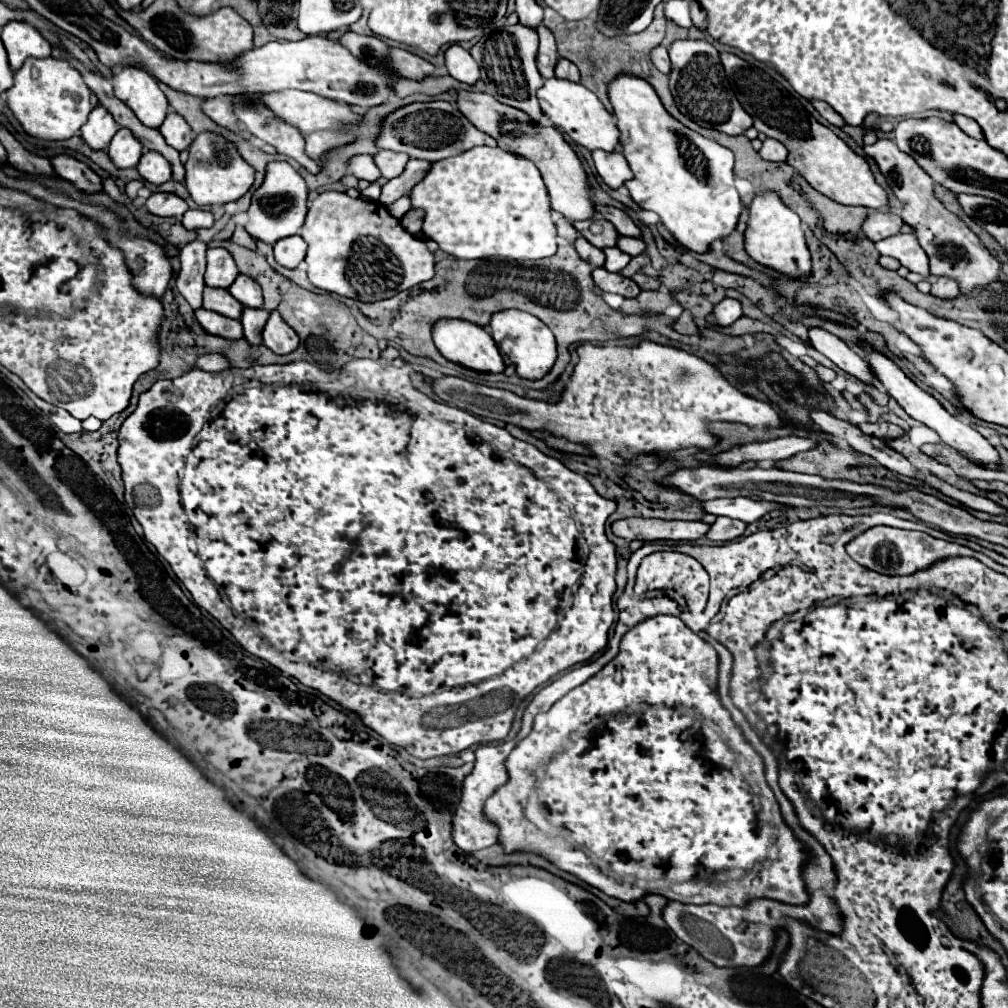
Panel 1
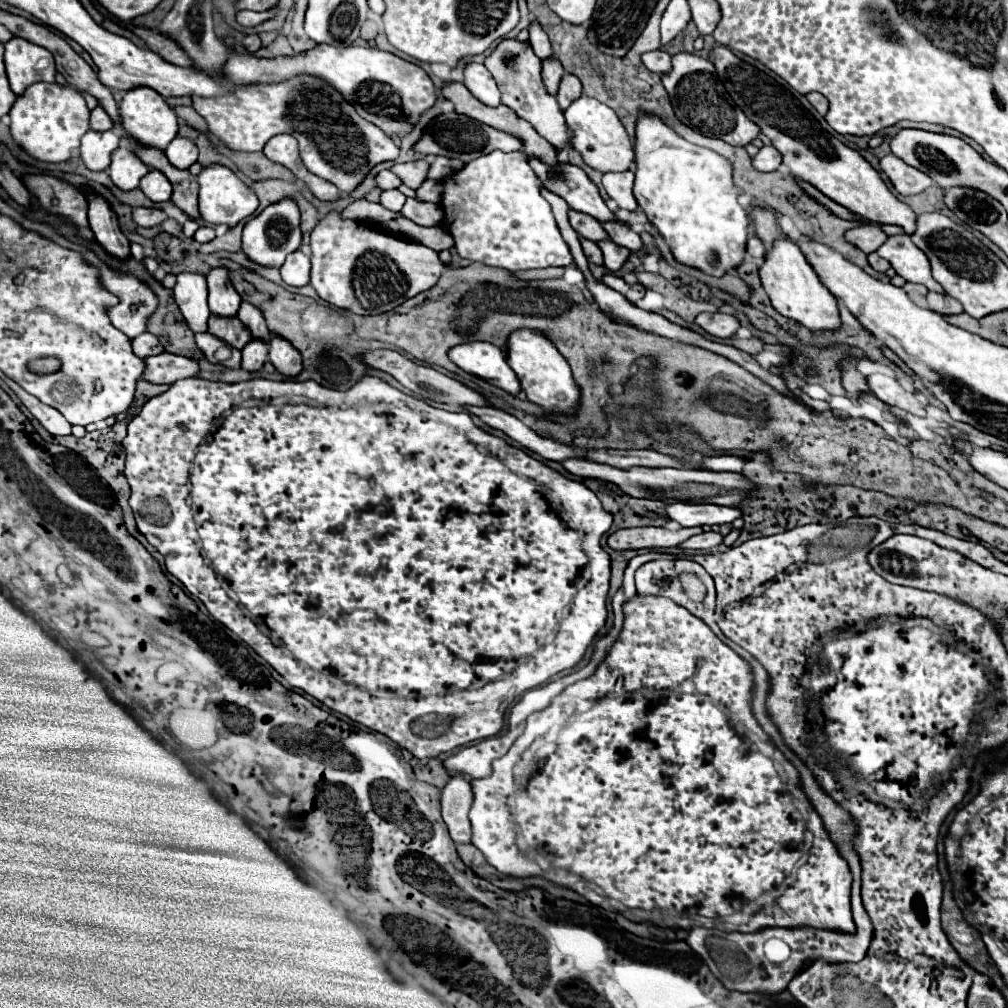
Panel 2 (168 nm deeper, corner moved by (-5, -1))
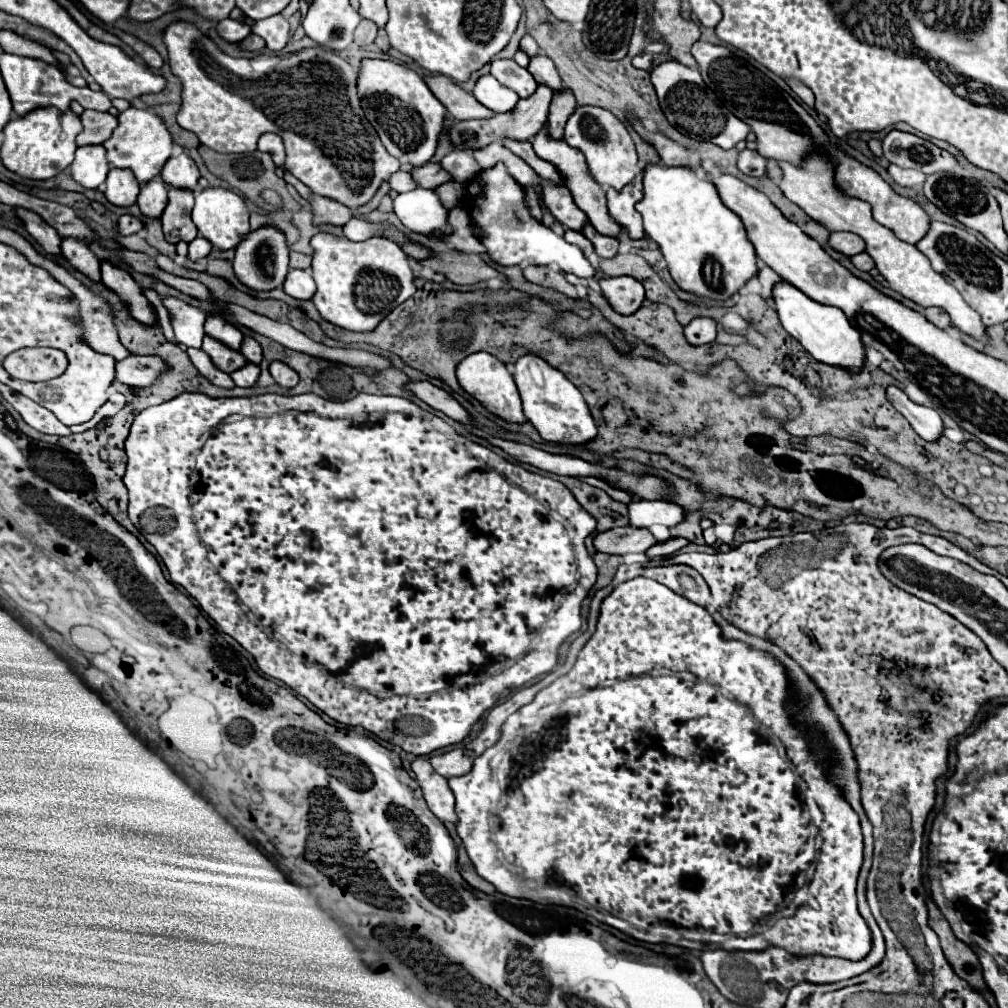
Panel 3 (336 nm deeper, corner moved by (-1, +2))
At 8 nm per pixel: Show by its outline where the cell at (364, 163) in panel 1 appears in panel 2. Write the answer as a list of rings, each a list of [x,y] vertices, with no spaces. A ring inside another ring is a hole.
[[[383,170],[379,176],[377,176],[377,184],[381,190],[393,190],[393,188],[399,188],[403,182],[397,174],[393,174],[391,170]]]

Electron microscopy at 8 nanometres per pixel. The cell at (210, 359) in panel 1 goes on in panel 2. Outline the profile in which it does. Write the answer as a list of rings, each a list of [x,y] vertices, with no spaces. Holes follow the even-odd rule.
[[[157,354],[157,356],[149,356],[145,358],[145,372],[141,374],[141,378],[145,378],[151,384],[175,384],[177,380],[183,378],[191,378],[199,372],[197,362],[185,356],[177,356],[177,354]]]

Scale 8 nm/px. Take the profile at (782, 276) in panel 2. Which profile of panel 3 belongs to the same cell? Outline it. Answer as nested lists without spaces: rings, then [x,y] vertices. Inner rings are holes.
[[[781,279],[773,285],[773,303],[775,303],[775,311],[781,319],[781,325],[787,329],[789,335],[793,335],[797,341],[801,341],[801,345],[807,349],[807,353],[811,357],[815,357],[821,363],[839,365],[839,367],[845,367],[851,371],[861,369],[863,357],[865,357],[863,345],[861,345],[861,335],[857,333],[857,329],[853,329],[849,325],[849,321],[841,313],[841,309],[813,301],[811,297],[801,293],[801,289],[797,289],[795,285],[791,285],[785,279]]]

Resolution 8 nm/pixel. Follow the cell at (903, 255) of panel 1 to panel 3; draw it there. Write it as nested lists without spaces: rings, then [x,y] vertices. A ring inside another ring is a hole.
[[[813,155],[801,167],[795,167],[789,163],[779,163],[779,165],[783,169],[783,181],[779,187],[785,193],[785,197],[789,197],[789,201],[801,205],[801,209],[815,221],[821,221],[821,225],[827,225],[829,231],[851,231],[851,233],[857,233],[859,237],[863,237],[867,243],[865,251],[873,257],[879,273],[889,281],[891,289],[899,291],[903,297],[913,299],[921,307],[931,307],[931,305],[941,307],[943,311],[947,311],[951,315],[951,323],[957,325],[961,331],[973,335],[975,339],[987,341],[985,325],[981,323],[979,313],[973,311],[965,303],[961,293],[953,285],[949,285],[945,281],[945,277],[941,277],[939,273],[933,271],[929,259],[915,245],[899,241],[899,237],[893,231],[879,225],[871,217],[871,207],[865,201],[859,201],[859,199],[853,199],[853,197],[847,197],[847,195],[841,195],[835,191],[833,161]]]

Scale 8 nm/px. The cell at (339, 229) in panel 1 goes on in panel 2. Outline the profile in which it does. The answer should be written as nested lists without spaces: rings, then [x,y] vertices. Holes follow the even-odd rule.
[[[331,212],[315,226],[311,250],[311,286],[319,298],[359,316],[395,310],[405,300],[435,286],[445,268],[435,250],[405,238],[393,238],[373,224],[341,220],[337,212]]]

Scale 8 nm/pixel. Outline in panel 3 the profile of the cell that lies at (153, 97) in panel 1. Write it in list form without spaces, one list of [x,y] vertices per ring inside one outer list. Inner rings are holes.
[[[131,105],[123,113],[119,113],[119,125],[113,135],[103,143],[103,147],[107,149],[107,161],[111,167],[127,167],[135,173],[139,183],[147,183],[161,173],[161,165],[171,157],[173,137],[165,121],[157,113]]]

